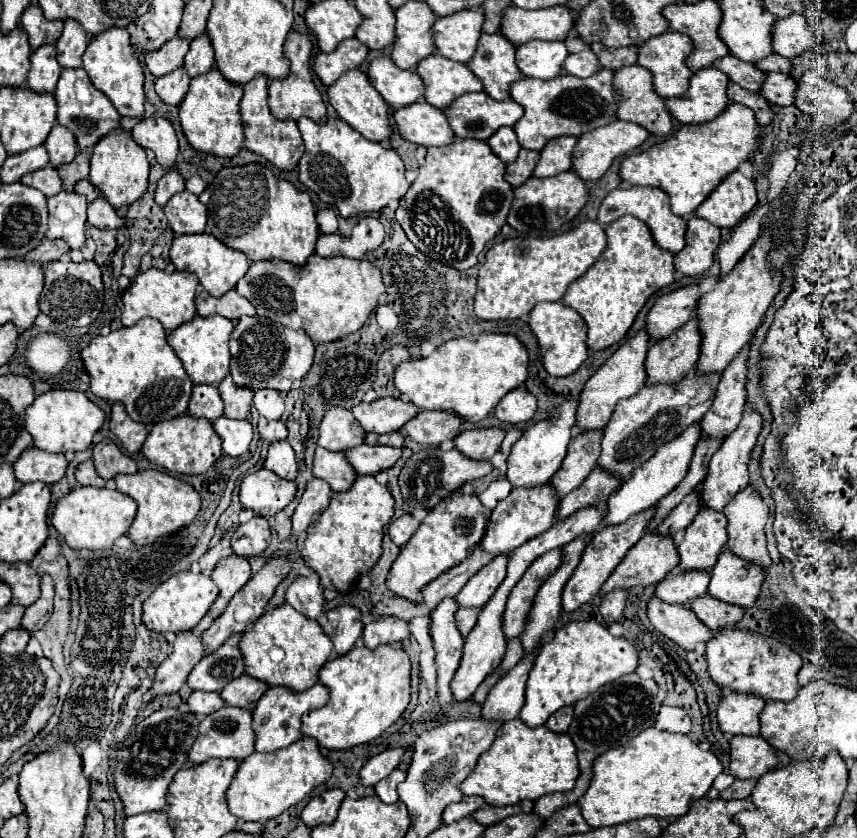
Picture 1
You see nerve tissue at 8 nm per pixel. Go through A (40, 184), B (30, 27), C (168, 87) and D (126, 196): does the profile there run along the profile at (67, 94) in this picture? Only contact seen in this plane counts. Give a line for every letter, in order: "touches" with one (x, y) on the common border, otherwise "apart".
A: apart
B: apart
C: apart
D: touches (103, 136)

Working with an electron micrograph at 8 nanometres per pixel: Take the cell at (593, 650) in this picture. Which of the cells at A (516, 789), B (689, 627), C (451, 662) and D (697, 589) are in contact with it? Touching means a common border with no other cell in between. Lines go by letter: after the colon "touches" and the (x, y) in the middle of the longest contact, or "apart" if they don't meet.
A: touches (547, 718)
B: apart
C: apart
D: apart

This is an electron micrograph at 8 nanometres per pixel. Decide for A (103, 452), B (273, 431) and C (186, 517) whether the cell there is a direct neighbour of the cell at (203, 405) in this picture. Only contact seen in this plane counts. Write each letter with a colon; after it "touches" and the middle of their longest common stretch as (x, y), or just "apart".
A: apart
B: apart
C: apart

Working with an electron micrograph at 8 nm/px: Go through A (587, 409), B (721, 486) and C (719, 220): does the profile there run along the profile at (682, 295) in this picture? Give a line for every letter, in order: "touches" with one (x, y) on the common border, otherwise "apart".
A: touches (648, 335)
B: apart
C: apart

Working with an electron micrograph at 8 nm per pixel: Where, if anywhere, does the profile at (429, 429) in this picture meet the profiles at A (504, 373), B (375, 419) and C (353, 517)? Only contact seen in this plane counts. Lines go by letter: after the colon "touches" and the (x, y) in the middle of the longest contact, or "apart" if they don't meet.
A: touches (445, 411)
B: touches (409, 419)
C: apart

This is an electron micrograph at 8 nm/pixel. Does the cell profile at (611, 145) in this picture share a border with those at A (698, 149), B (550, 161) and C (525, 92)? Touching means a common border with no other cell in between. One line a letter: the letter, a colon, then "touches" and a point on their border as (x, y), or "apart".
A: touches (630, 152)
B: touches (571, 153)
C: touches (596, 127)

